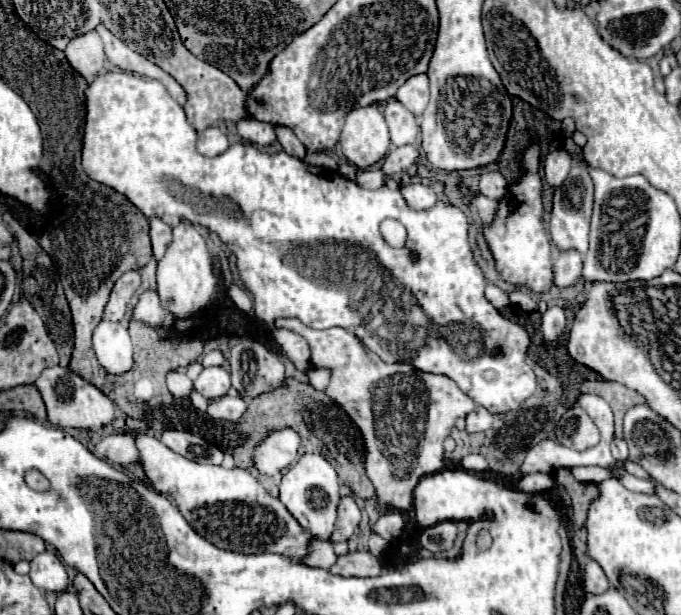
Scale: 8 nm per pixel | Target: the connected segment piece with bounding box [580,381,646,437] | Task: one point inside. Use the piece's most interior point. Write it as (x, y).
(620, 398)

